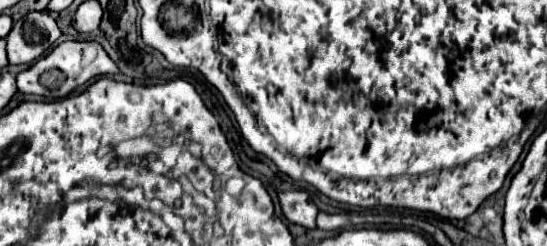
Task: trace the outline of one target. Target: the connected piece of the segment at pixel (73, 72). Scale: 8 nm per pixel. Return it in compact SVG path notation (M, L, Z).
M64 41L58 47L54 47L46 57L38 59L32 67L16 75L16 85L20 93L26 95L42 95L50 99L62 99L70 95L76 87L88 83L94 77L100 75L114 75L118 73L118 67L114 61L106 55L100 43L96 41Z

